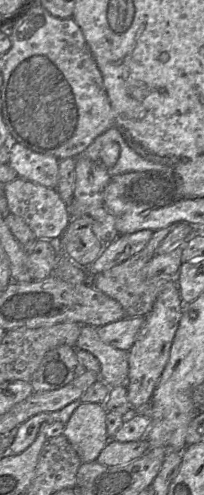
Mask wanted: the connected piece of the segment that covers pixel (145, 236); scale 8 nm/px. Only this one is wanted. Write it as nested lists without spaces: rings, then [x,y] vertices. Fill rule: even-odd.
[[[140,230],[135,233],[119,235],[112,242],[104,245],[104,248],[97,259],[87,267],[91,275],[106,271],[145,248],[151,239],[154,231]]]

